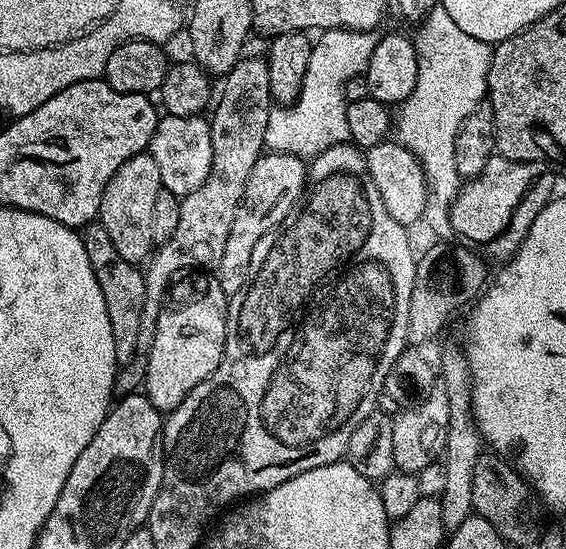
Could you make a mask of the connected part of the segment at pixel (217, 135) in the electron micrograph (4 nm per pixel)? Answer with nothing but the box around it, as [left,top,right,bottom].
[138,57,274,352]

